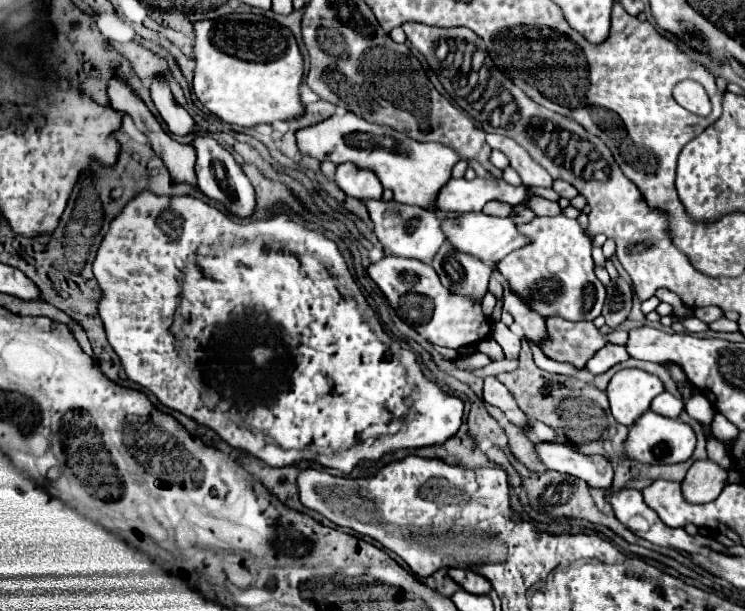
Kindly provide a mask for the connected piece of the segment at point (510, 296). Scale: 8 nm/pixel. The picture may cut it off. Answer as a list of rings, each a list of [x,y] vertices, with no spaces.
[[[507,282],[503,284],[503,288],[505,288],[505,294],[503,294],[505,306],[503,306],[503,308],[513,314],[515,322],[521,324],[521,328],[523,328],[523,332],[525,332],[525,336],[527,336],[529,340],[533,340],[535,344],[541,344],[541,338],[545,338],[545,318],[539,316],[533,308],[529,308],[527,302],[521,300],[521,298],[509,288]]]

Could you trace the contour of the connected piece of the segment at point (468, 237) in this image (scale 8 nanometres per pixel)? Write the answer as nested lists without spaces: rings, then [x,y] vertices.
[[[483,212],[477,214],[449,214],[443,220],[443,232],[447,234],[447,240],[457,246],[457,250],[465,250],[465,254],[473,254],[485,262],[499,262],[509,252],[529,244],[531,240],[523,236],[511,218],[497,218],[497,216],[485,216]]]

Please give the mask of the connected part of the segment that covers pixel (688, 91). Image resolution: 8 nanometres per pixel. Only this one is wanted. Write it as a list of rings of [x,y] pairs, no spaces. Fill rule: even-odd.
[[[695,80],[679,82],[675,86],[675,90],[673,90],[673,98],[685,110],[689,110],[689,112],[693,112],[697,116],[709,116],[709,112],[711,112],[711,102],[709,102],[703,86],[697,84]]]

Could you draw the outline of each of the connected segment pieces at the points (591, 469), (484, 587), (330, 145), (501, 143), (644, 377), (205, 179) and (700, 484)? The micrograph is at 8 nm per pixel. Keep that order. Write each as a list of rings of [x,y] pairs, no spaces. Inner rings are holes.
[[[537,444],[535,448],[539,452],[541,462],[549,470],[575,476],[583,480],[589,488],[611,490],[613,468],[609,466],[607,458],[585,456],[563,444]]]
[[[449,568],[447,574],[467,592],[471,594],[487,594],[491,590],[491,582],[483,578],[481,574],[469,570],[469,568]]]
[[[345,112],[345,114],[335,114],[311,128],[303,128],[297,132],[297,146],[303,154],[309,154],[317,160],[333,160],[335,164],[341,164],[341,162],[355,162],[357,166],[361,168],[373,168],[377,178],[381,180],[383,188],[389,188],[393,190],[395,194],[395,200],[397,202],[405,202],[405,204],[417,204],[425,210],[433,210],[437,212],[437,196],[441,192],[441,188],[451,180],[451,168],[457,164],[457,160],[461,160],[461,156],[449,148],[449,146],[443,146],[443,144],[435,144],[435,142],[429,142],[429,144],[423,144],[423,142],[415,142],[413,138],[389,128],[389,126],[381,126],[381,124],[371,124],[363,118],[359,118],[357,114],[353,112]]]
[[[487,134],[487,144],[493,150],[499,150],[509,158],[509,164],[517,170],[517,174],[521,176],[527,188],[529,186],[551,186],[553,178],[549,176],[549,172],[537,166],[537,162],[533,162],[533,158],[529,158],[529,154],[525,154],[525,150],[521,150],[521,146],[517,146],[511,138],[505,138],[499,134]]]
[[[619,370],[607,386],[613,418],[631,428],[635,420],[649,410],[651,400],[663,390],[663,382],[645,370]]]
[[[197,136],[191,144],[195,148],[197,154],[197,162],[195,162],[195,174],[197,174],[197,186],[213,200],[225,204],[225,208],[239,216],[239,218],[247,218],[253,214],[255,210],[255,192],[253,186],[249,184],[247,176],[243,174],[241,166],[233,160],[233,156],[221,148],[213,138],[209,136]]]
[[[713,460],[693,462],[681,488],[687,502],[705,504],[717,498],[727,486],[727,470]]]

